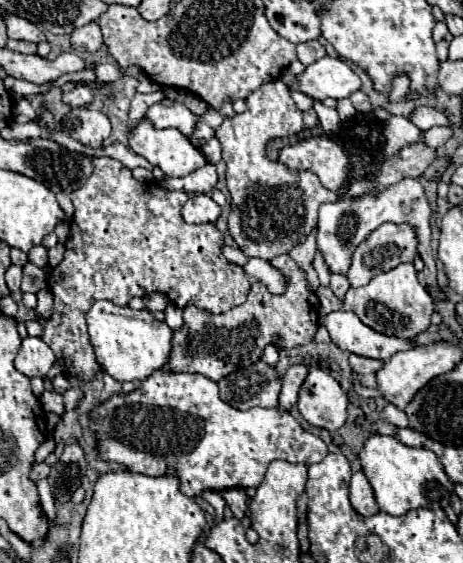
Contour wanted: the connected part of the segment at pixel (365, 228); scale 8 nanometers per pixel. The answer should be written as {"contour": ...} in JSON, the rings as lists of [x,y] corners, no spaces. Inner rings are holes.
{"contour":[[[406,177],[396,185],[386,187],[384,191],[376,193],[366,193],[362,197],[346,197],[338,199],[334,205],[322,205],[320,209],[320,219],[318,219],[318,249],[322,249],[326,263],[332,273],[346,273],[350,265],[350,257],[354,249],[382,223],[408,223],[414,227],[416,239],[418,239],[418,253],[424,261],[424,275],[430,281],[430,285],[436,285],[436,265],[430,249],[430,217],[432,209],[426,199],[424,187],[420,179]]]}

